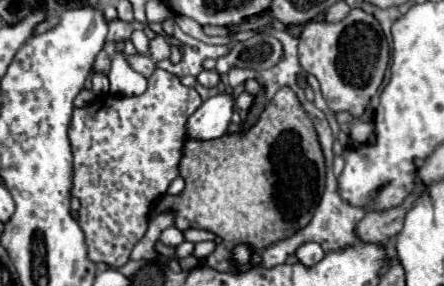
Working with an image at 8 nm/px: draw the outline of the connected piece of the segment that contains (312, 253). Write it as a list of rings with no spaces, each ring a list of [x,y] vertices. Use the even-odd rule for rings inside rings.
[[[308,242],[308,244],[302,244],[302,246],[296,250],[296,256],[298,256],[298,260],[300,260],[304,266],[314,266],[316,262],[320,262],[320,260],[324,258],[324,250],[320,248],[320,244]]]

